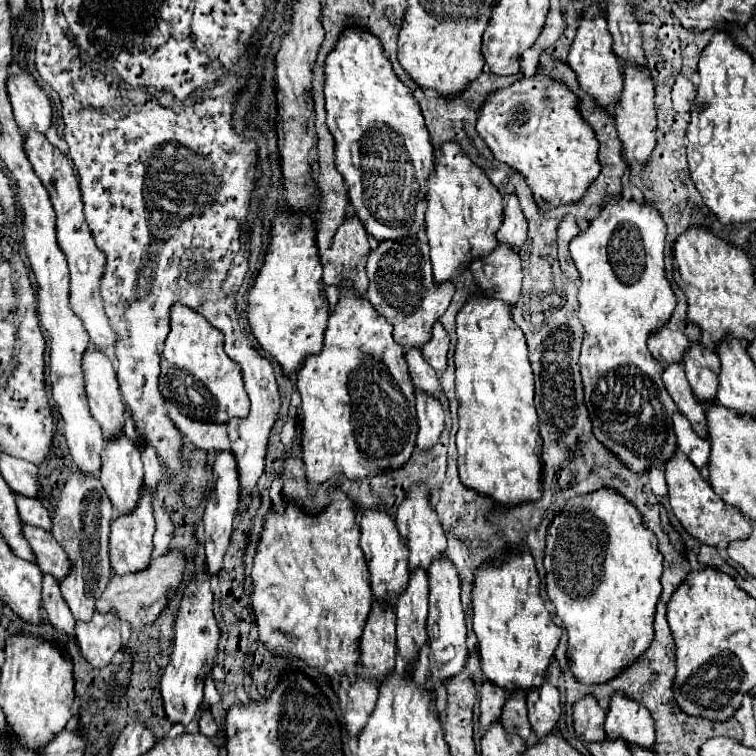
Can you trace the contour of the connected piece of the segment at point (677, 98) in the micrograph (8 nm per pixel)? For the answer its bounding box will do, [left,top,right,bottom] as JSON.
[671,74,695,112]

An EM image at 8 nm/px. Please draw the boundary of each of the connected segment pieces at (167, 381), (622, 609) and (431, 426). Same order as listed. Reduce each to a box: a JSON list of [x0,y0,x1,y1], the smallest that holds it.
[[159,306,249,422],[545,488,661,684],[415,392,443,450]]

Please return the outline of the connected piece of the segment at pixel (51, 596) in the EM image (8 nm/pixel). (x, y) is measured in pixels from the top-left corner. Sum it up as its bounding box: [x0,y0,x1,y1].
[43,574,75,636]

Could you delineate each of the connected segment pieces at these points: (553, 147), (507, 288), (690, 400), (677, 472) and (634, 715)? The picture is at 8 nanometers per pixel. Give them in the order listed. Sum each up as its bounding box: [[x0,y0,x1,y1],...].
[[477,70,599,208],[469,244,523,304],[663,362,707,438],[665,450,751,546],[605,692,655,748]]

